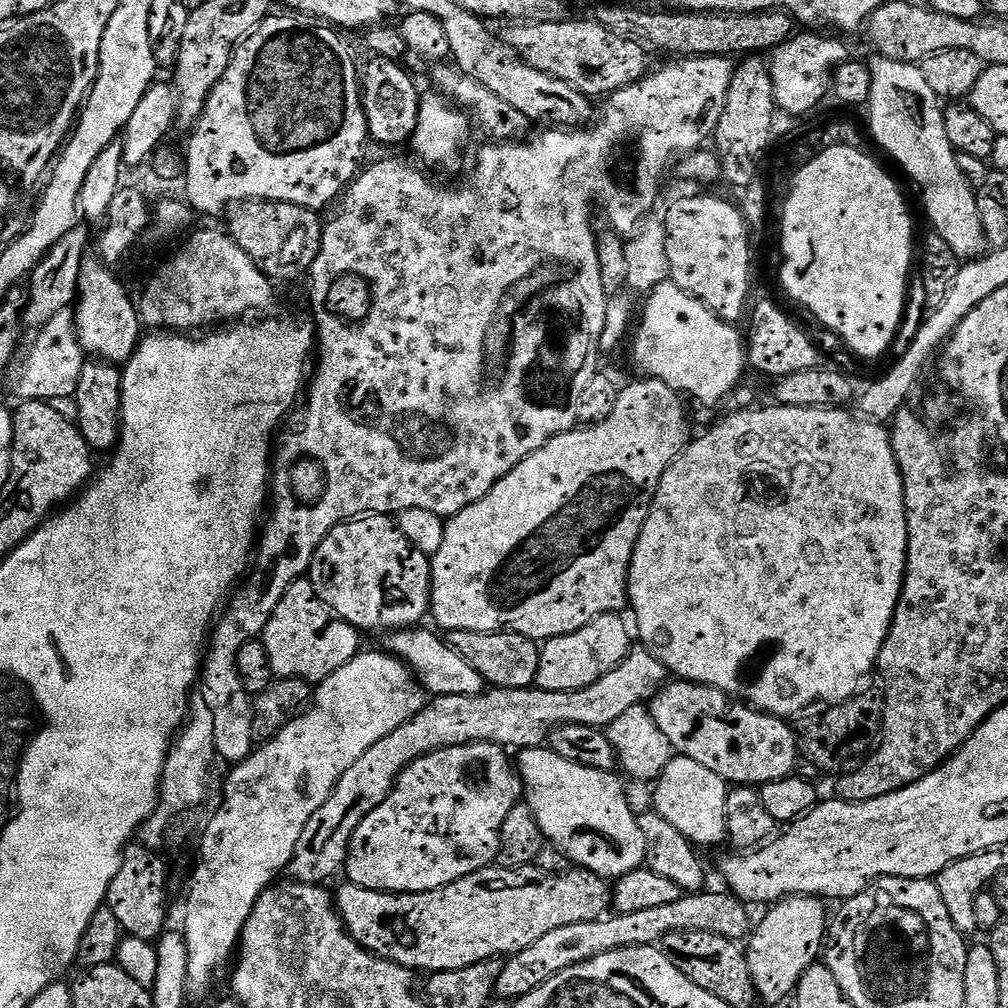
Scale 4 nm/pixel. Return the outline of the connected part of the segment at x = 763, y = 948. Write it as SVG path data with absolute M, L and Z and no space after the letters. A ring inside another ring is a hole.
M787 896L785 900L778 900L771 905L765 911L768 913L761 918L760 925L757 928L755 925L746 944L746 955L756 994L761 1001L780 1004L787 996L789 999L795 993L802 974L811 964L821 959L822 949L826 944L826 933L830 927L830 912L827 912L824 907L826 907L825 901L819 896Z

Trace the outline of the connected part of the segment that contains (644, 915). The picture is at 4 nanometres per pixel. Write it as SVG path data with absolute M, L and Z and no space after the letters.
M727 890L708 891L681 894L678 902L654 906L651 910L634 910L634 914L625 912L608 914L590 922L574 922L574 926L558 926L558 930L542 934L542 938L538 938L534 946L516 953L501 967L495 995L509 1002L521 1000L526 994L530 994L530 990L538 990L542 982L554 978L554 974L570 966L578 966L590 958L598 958L598 954L606 954L619 948L646 948L659 945L664 936L671 932L705 932L718 934L727 940L743 941L750 932L747 912L749 909L745 901Z

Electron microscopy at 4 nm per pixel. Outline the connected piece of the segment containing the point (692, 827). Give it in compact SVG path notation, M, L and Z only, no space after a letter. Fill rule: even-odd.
M673 755L666 770L662 770L659 780L655 781L654 788L656 788L656 793L653 794L652 800L656 803L653 804L655 812L662 818L666 818L666 822L670 822L670 826L674 826L674 830L681 832L691 844L703 846L703 844L725 843L728 834L726 798L730 785L721 776L714 774L714 770L706 770L706 766L694 762L694 758Z

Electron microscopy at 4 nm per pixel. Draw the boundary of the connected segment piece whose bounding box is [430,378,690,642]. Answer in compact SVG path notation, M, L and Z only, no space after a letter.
M636 378L633 384L625 383L620 390L618 406L614 406L614 414L610 414L606 422L577 426L570 432L563 432L550 438L546 446L534 450L534 454L530 454L518 466L514 466L514 470L510 470L506 478L496 483L494 490L486 494L486 498L466 506L466 510L462 510L456 516L447 517L444 525L446 538L442 540L442 547L438 550L438 554L430 557L432 570L430 616L431 619L436 619L437 626L435 627L444 628L445 633L513 632L531 640L543 642L566 634L574 634L582 630L582 626L594 622L594 618L599 616L623 613L629 607L628 571L634 554L634 546L642 534L642 526L652 509L656 491L662 482L662 474L666 474L668 467L678 459L684 447L690 443L688 416L684 413L683 402L685 403L681 393L675 392L673 388L666 386L660 380Z

